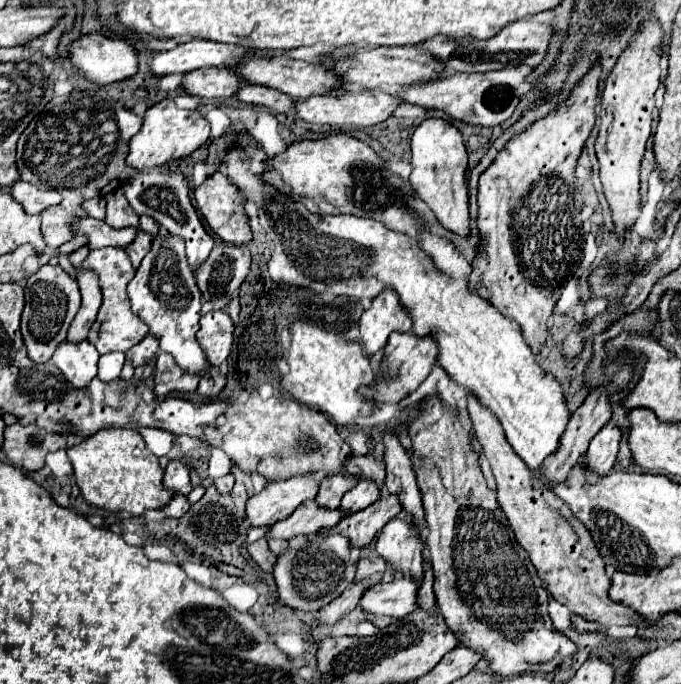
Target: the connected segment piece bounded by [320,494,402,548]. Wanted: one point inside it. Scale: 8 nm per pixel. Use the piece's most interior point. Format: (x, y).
(362, 527)

